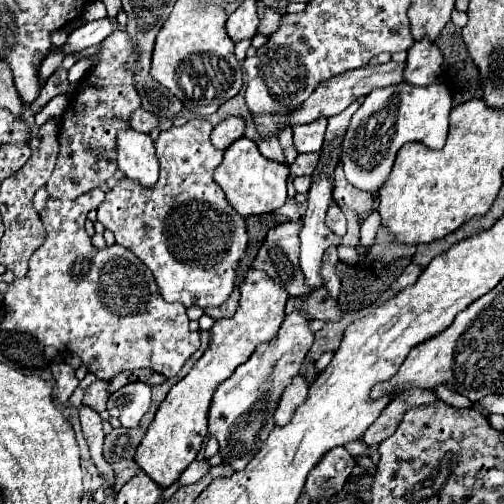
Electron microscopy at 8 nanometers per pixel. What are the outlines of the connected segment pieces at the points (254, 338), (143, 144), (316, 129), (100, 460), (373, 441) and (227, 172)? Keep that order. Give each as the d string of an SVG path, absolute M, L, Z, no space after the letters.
M249 269L245 281L239 287L241 299L235 315L231 319L219 319L211 327L211 341L203 357L191 367L191 371L171 387L165 401L159 405L155 419L145 431L143 441L137 447L135 461L139 467L151 475L161 487L169 487L181 471L197 457L203 439L207 435L207 415L215 389L231 377L231 373L245 363L259 343L267 343L279 331L285 317L287 291L273 283L265 271Z
M127 129L117 135L117 163L125 179L153 187L159 179L159 159L149 135Z
M321 117L313 123L307 125L295 125L293 127L293 145L299 153L311 153L311 151L321 151L323 141L325 141L325 127L327 119Z
M81 407L79 417L81 417L81 427L83 427L83 437L87 439L87 445L89 445L89 451L91 451L91 459L93 459L95 467L101 471L101 477L107 481L109 493L113 495L113 477L115 477L115 473L103 457L103 437L105 437L103 427L101 427L103 421L89 407Z
M411 389L405 395L399 395L397 399L393 399L383 411L381 415L375 419L375 423L365 431L365 435L361 437L367 445L379 445L381 441L385 441L399 425L403 413L415 405L425 405L425 403L433 403L437 397L433 391L419 391L419 389Z
M241 137L233 145L229 145L229 149L223 155L223 163L215 169L215 183L223 189L233 209L243 217L263 215L283 207L283 203L287 201L287 177L287 163L265 159L259 153L257 145L247 137Z

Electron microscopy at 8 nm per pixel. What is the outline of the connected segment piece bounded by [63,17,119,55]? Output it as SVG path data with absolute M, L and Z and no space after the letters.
M103 17L103 19L97 19L97 21L85 23L85 25L81 25L79 29L75 29L75 31L69 33L67 43L63 45L63 53L69 55L69 53L73 53L73 51L81 51L81 49L99 45L99 43L101 43L105 37L109 37L115 29L119 29L119 25L117 25L117 21L113 21L111 17Z

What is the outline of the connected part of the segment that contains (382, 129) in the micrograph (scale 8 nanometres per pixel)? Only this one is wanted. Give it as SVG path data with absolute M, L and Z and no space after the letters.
M397 83L383 89L373 89L351 117L351 123L343 137L341 163L347 181L363 191L377 195L401 145L407 141L419 141L429 149L441 149L445 145L449 111L451 93L443 83L429 87L411 87L407 83Z

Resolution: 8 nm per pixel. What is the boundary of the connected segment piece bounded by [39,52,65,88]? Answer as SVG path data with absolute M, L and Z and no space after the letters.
M62 52L51 53L42 61L39 69L41 75L41 88L47 82L47 79L56 71L57 67L61 64L65 55Z

